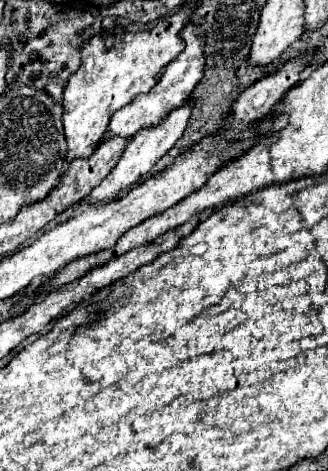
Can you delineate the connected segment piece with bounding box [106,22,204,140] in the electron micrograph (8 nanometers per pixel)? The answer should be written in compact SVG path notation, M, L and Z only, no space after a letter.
M186 22L184 26L186 28L180 30L180 38L184 40L184 52L166 66L162 80L150 92L136 96L126 108L118 110L112 116L110 128L106 132L106 140L110 136L134 136L142 128L156 126L156 124L160 124L160 120L164 120L164 116L168 116L168 112L172 112L174 108L180 108L190 98L192 88L196 88L196 84L204 76L204 30L190 22Z

